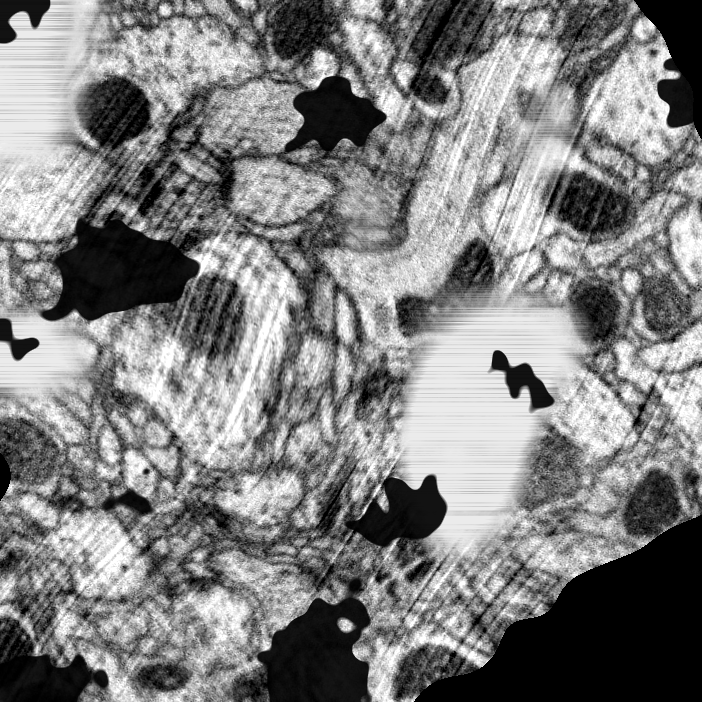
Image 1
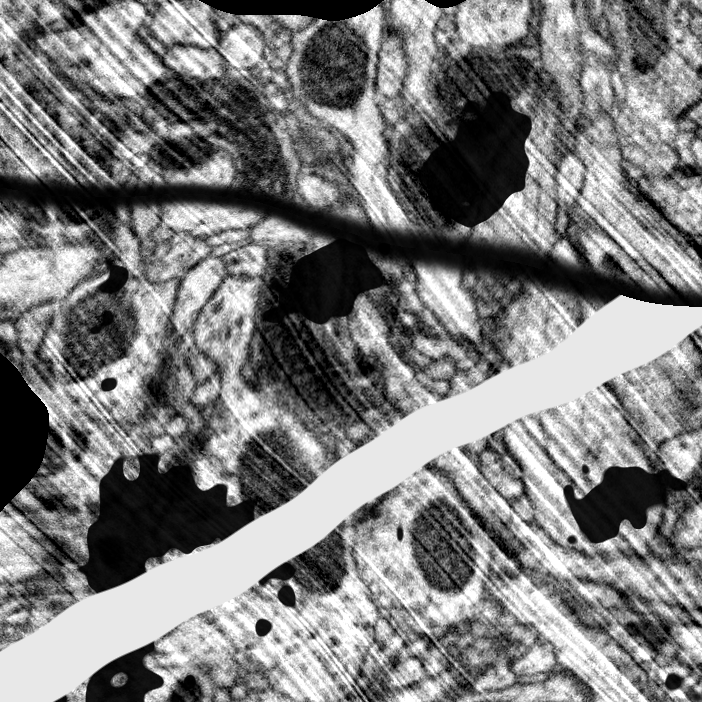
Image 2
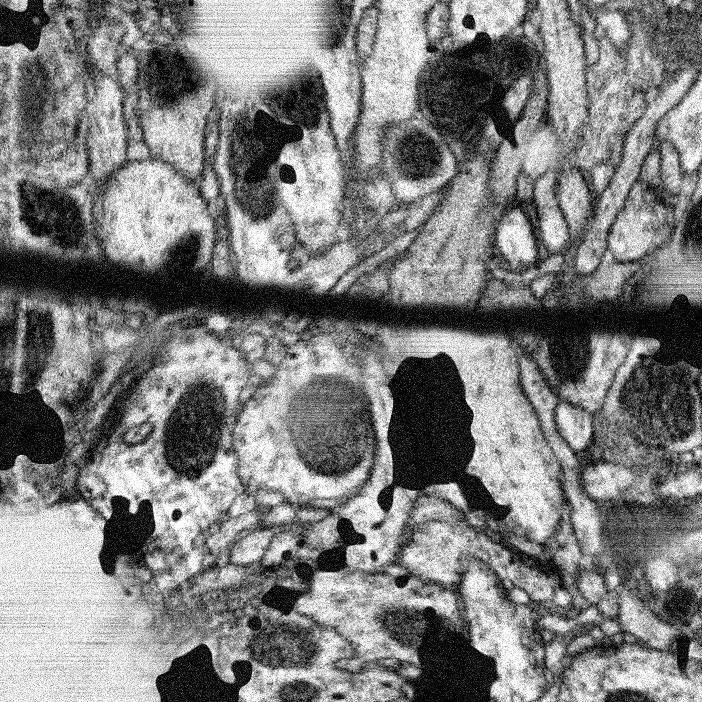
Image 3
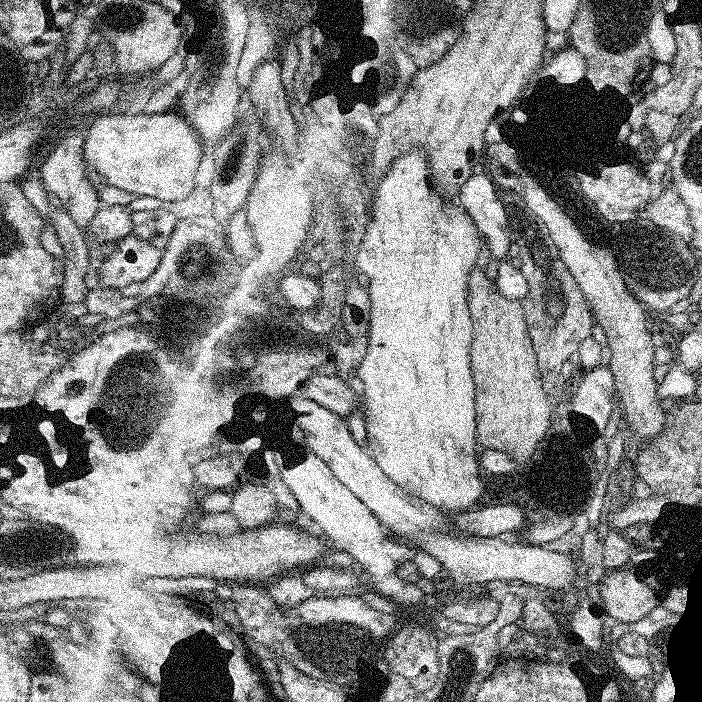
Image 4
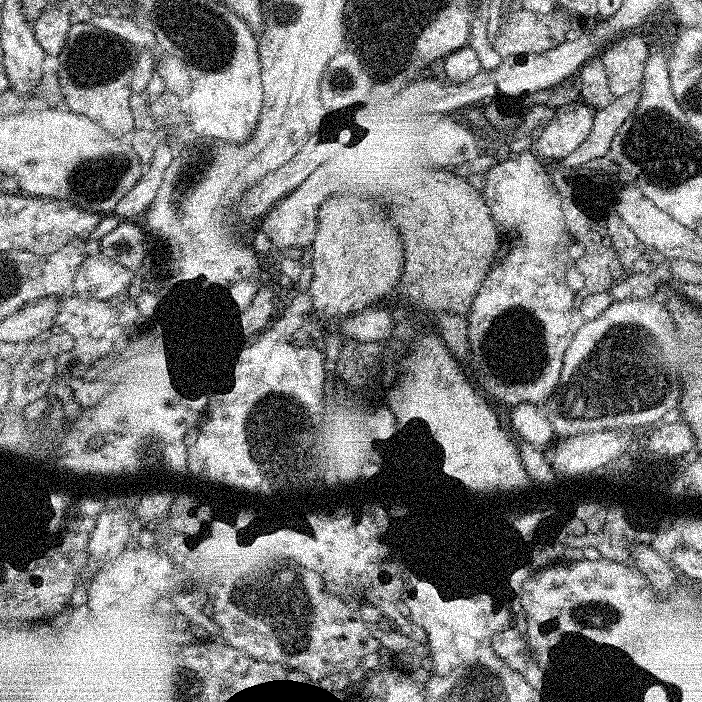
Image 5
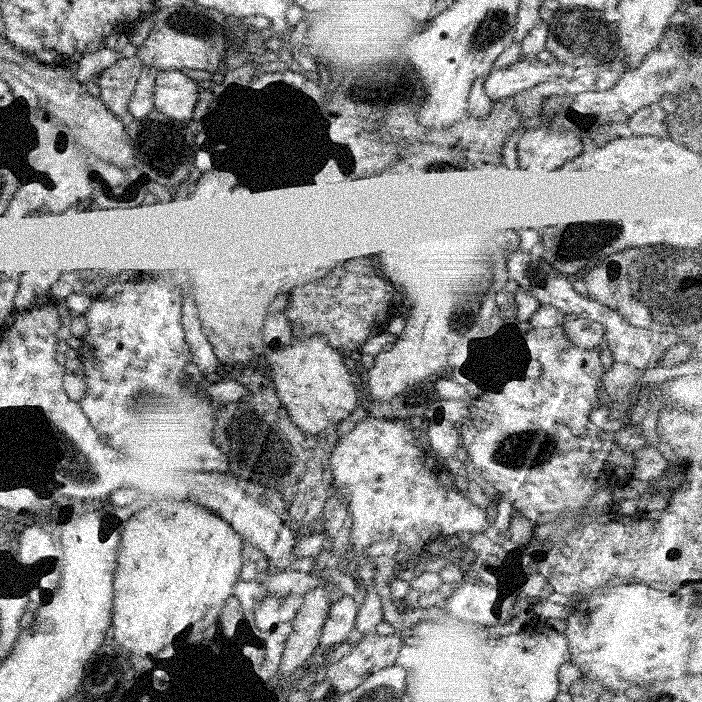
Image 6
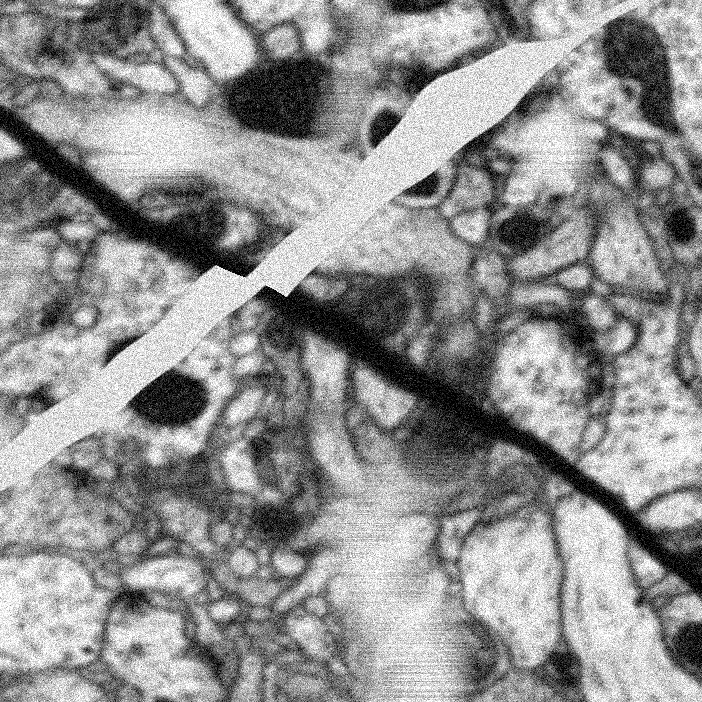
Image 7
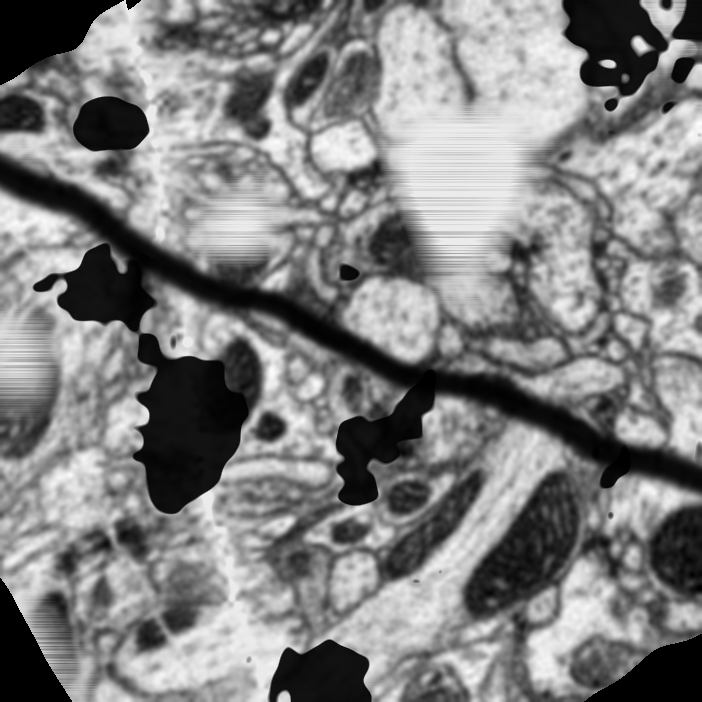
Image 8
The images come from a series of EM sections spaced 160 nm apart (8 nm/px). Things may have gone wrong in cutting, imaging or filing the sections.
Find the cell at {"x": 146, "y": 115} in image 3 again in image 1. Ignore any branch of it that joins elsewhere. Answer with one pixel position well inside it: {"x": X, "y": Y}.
{"x": 595, "y": 314}

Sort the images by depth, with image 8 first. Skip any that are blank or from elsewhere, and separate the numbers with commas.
8, 7, 6, 1, 5, 3, 2, 4

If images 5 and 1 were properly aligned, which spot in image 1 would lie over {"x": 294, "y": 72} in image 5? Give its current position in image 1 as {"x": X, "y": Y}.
{"x": 481, "y": 132}

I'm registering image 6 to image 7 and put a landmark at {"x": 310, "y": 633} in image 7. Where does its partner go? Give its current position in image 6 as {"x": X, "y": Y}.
{"x": 363, "y": 660}

